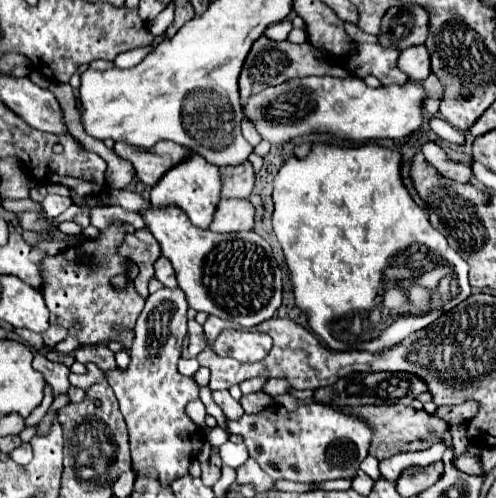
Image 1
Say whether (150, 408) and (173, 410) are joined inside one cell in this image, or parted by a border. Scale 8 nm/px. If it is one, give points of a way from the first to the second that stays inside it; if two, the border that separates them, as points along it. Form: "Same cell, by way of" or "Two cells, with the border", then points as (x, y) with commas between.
Same cell, by way of (161, 402)

